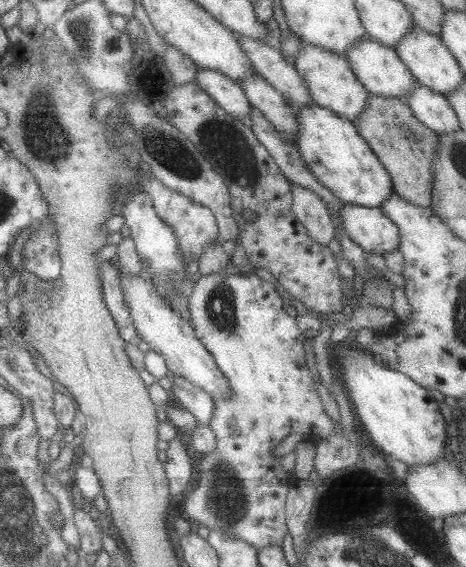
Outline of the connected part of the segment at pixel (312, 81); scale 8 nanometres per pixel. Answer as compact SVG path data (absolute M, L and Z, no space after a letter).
M301 40L295 65L298 74L306 81L315 104L333 110L351 120L356 120L364 112L366 100L371 96L371 93L359 81L346 56L336 54L326 48L320 48L320 46L314 46L311 43L306 44L304 40Z

